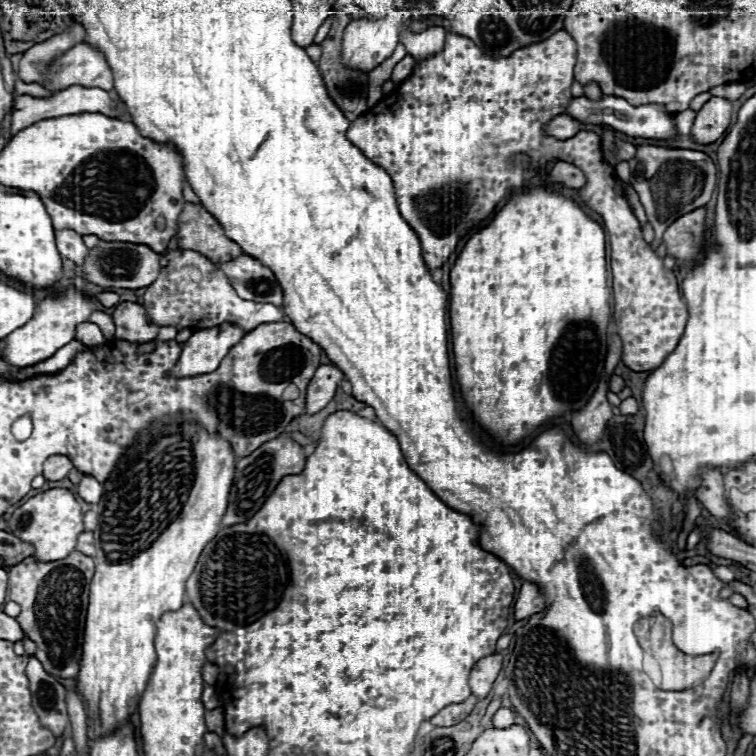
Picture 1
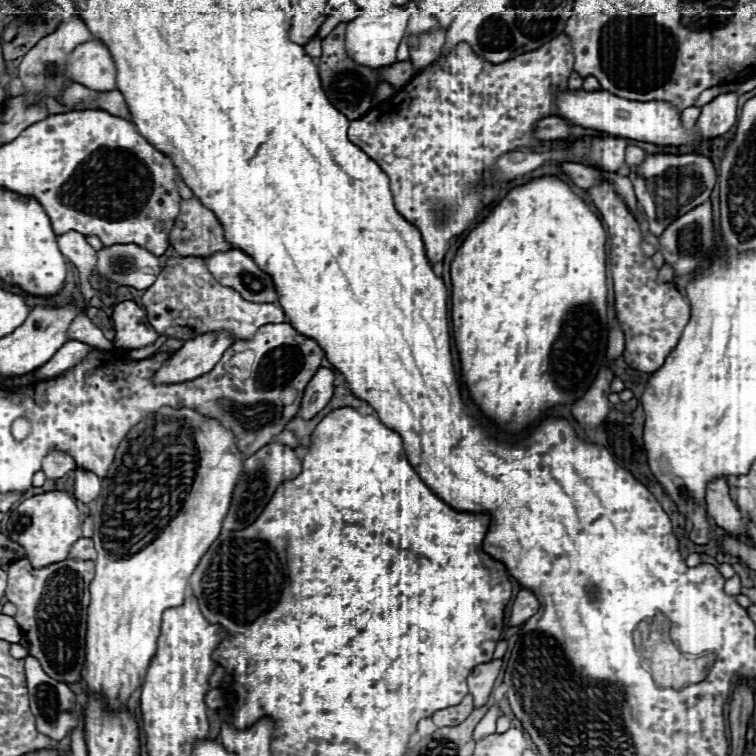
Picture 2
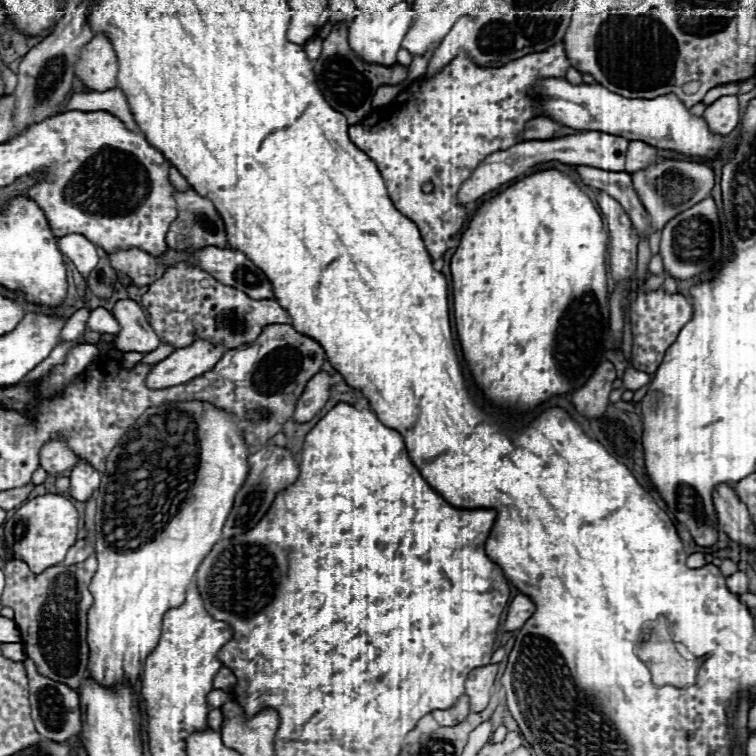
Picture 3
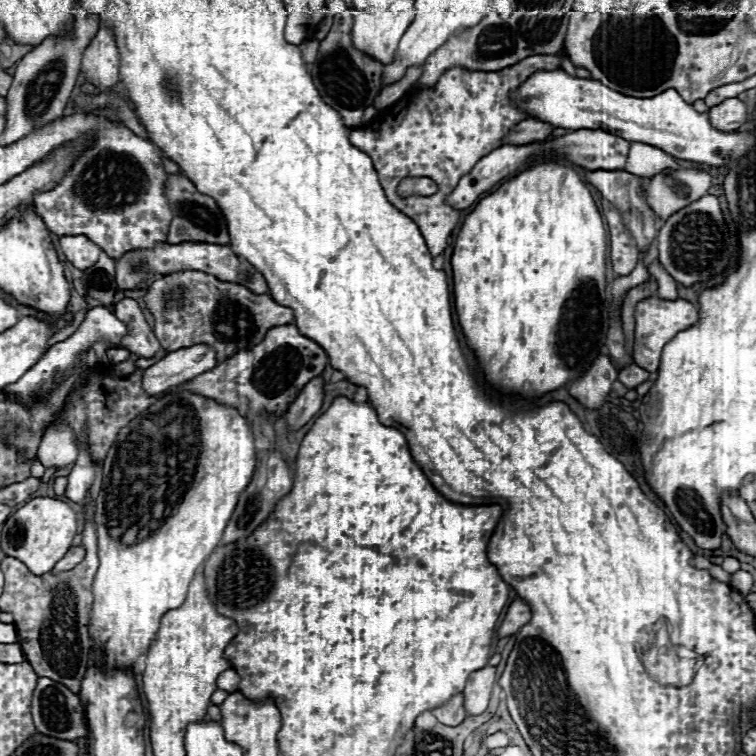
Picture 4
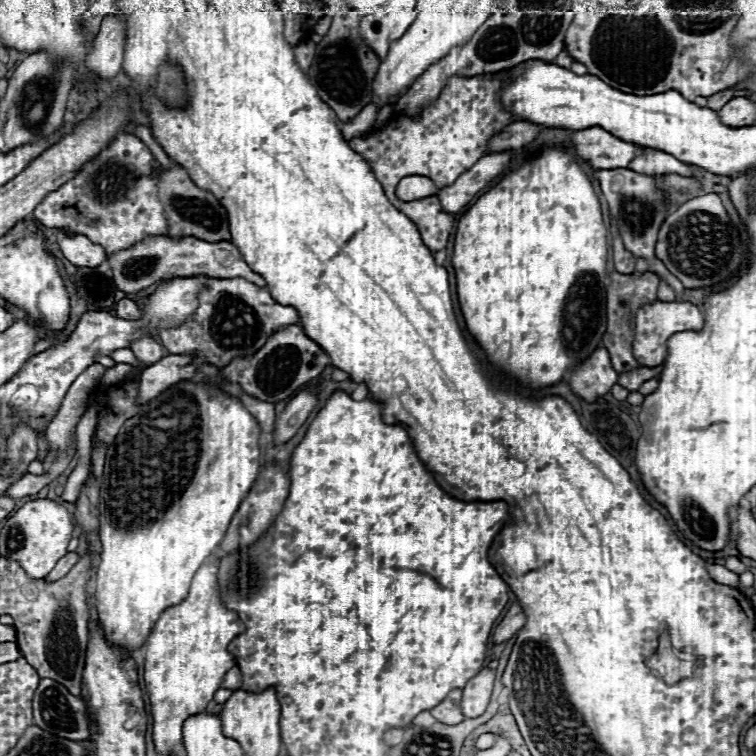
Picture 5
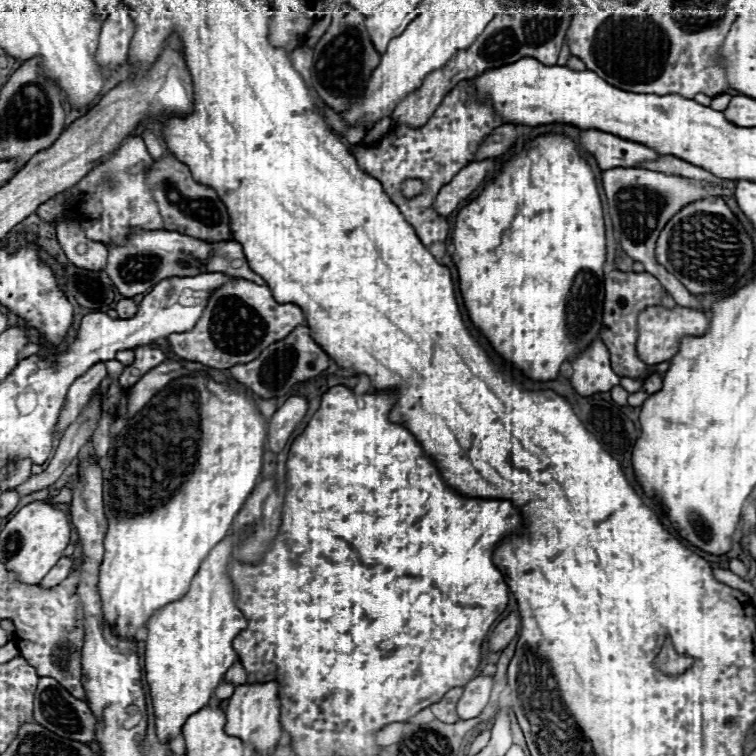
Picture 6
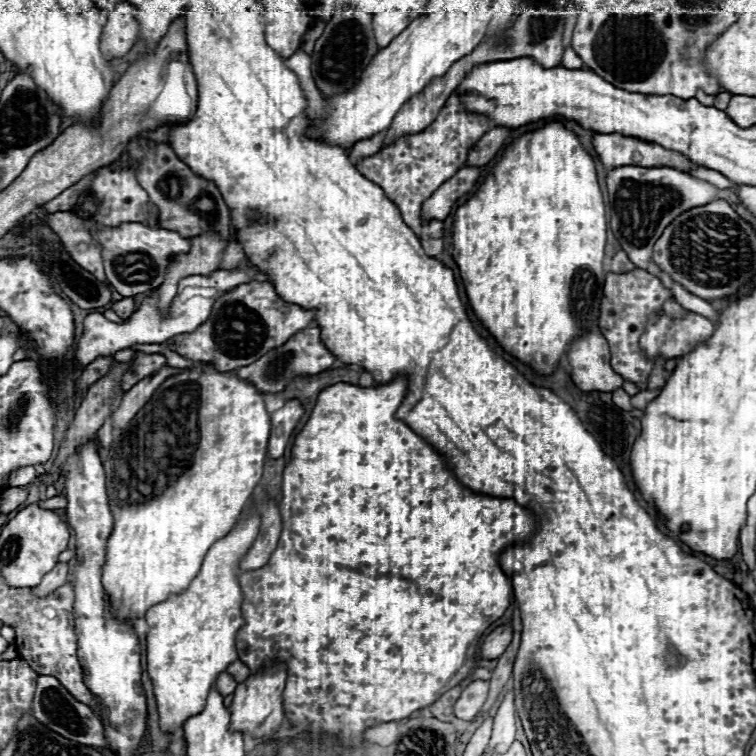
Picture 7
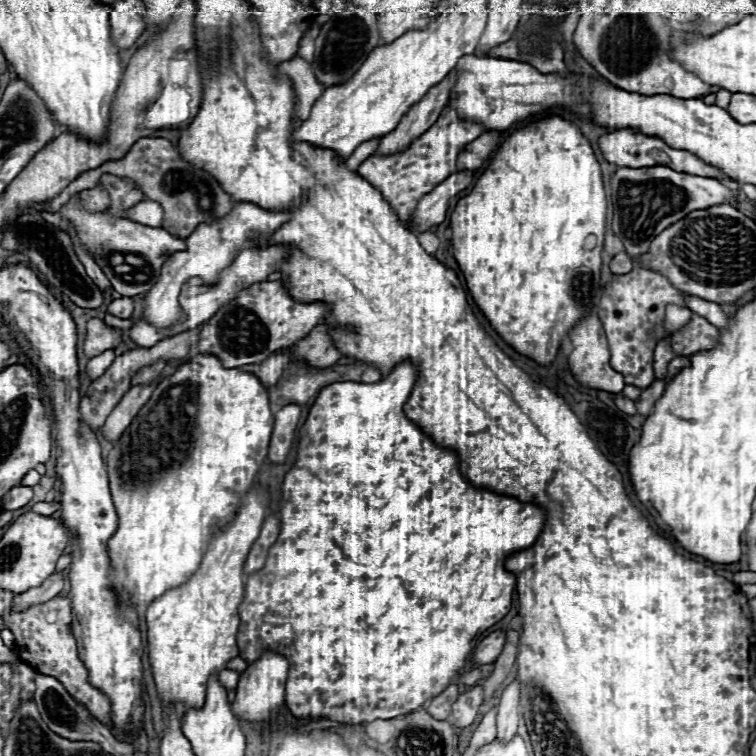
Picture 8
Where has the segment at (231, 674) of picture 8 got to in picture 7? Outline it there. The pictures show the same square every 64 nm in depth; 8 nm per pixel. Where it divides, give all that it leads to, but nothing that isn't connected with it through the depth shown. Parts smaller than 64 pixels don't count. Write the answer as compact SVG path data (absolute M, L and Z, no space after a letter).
M222 672L222 674L216 678L216 688L220 690L222 696L232 694L232 692L236 690L236 686L238 686L238 682L236 682L228 672Z

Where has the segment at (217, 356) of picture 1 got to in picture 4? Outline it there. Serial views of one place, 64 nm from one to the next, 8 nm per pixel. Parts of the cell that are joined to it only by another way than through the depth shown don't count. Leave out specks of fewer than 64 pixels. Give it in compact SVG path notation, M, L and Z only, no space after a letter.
M202 344L182 348L182 352L168 352L160 362L144 370L142 388L148 396L158 396L172 386L184 384L216 366L214 350Z

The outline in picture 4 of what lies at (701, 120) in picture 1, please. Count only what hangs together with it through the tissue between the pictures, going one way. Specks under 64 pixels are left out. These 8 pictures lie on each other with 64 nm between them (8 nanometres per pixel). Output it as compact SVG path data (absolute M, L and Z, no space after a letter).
M728 98L722 104L710 108L708 112L710 112L710 122L718 130L724 130L724 132L738 130L750 118L750 112L748 112L746 104L742 100L738 100L738 98Z

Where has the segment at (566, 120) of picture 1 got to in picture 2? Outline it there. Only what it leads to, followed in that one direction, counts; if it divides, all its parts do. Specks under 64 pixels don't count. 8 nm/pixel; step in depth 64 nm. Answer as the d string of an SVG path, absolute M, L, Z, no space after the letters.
M546 116L536 122L534 126L534 136L538 140L566 140L570 138L568 134L570 124L558 116Z

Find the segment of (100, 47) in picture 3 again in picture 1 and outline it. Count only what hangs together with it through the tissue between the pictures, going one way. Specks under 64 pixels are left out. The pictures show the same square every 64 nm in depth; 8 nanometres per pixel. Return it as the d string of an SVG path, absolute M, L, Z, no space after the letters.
M76 44L60 58L60 72L50 74L50 84L46 86L50 92L68 88L70 84L82 84L84 88L106 88L108 92L114 88L112 70L102 56L90 44Z

